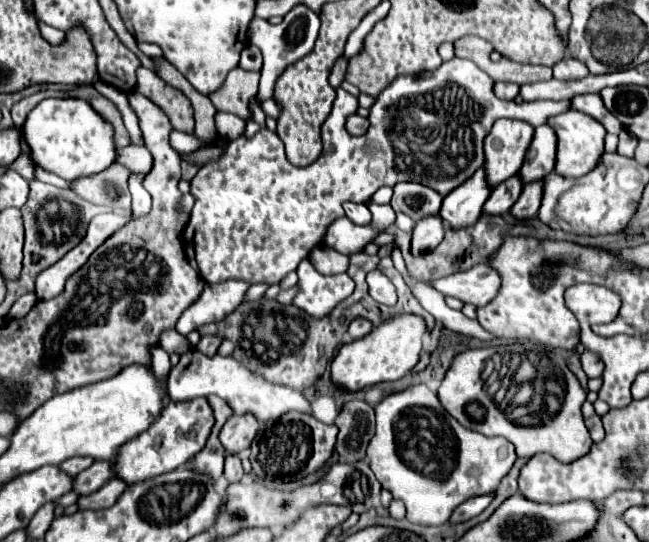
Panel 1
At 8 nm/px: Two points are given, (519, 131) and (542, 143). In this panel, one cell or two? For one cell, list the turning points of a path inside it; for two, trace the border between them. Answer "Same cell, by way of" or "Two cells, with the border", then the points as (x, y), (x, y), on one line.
Two cells, with the border (518, 174), (520, 167), (523, 167), (524, 159), (528, 147), (531, 145), (532, 139), (534, 138), (536, 127)

